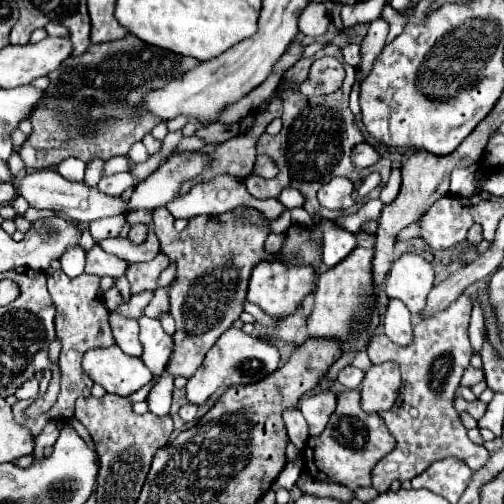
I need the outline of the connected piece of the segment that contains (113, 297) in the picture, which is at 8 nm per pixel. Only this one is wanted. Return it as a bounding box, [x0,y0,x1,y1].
[103,286,123,311]

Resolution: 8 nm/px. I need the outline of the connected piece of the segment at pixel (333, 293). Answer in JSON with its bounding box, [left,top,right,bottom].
[307,246,379,352]

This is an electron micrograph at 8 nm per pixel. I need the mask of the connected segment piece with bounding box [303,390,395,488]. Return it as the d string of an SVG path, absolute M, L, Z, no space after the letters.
M347 390L337 392L337 408L331 414L331 420L323 434L309 438L303 450L305 468L311 478L337 482L347 488L371 486L371 468L393 450L395 442L387 426L381 422L379 414L365 414L359 406L359 392Z

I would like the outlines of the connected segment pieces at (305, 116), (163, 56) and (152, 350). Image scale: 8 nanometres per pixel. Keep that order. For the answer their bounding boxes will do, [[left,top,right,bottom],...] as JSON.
[[245,62,392,222],[17,34,199,170],[139,316,173,384]]

